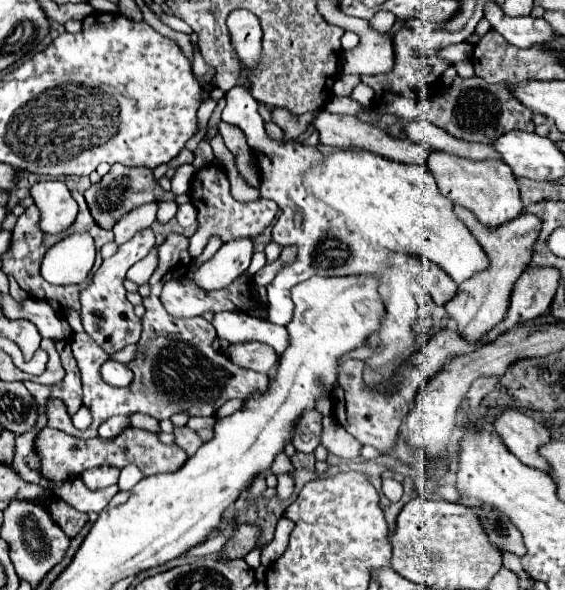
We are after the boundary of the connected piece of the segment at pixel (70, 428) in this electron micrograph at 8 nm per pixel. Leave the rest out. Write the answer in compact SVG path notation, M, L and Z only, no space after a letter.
M169 235L163 245L157 247L159 265L149 281L151 295L149 307L143 315L143 333L137 343L137 357L129 363L133 371L133 381L125 389L109 387L99 373L99 367L105 363L107 355L101 353L101 347L87 335L87 333L73 333L70 346L81 373L83 390L83 405L87 405L93 413L93 423L87 431L78 431L70 416L56 413L56 399L50 399L45 413L48 418L47 426L66 432L80 439L88 440L98 436L98 427L113 415L127 415L127 413L147 413L155 419L169 419L173 413L189 413L189 415L213 415L227 399L245 399L253 391L265 391L269 377L251 369L237 367L225 353L213 349L215 329L203 317L193 319L171 319L159 299L159 293L165 281L171 275L185 275L191 263L189 257L189 239L185 235Z

